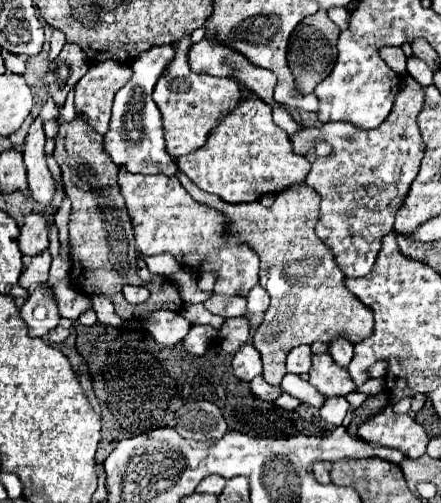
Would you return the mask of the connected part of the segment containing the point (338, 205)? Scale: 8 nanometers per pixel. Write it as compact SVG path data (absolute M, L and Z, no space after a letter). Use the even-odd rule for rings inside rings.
M406 75L392 113L380 127L360 131L348 123L324 123L322 127L302 127L296 133L296 139L320 139L332 147L328 157L316 157L306 183L322 199L316 235L332 249L346 277L368 275L380 251L382 237L394 231L396 211L402 207L424 155L424 141L418 129L422 107L424 89Z

